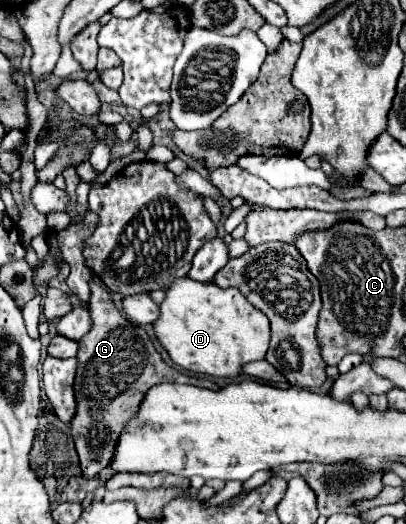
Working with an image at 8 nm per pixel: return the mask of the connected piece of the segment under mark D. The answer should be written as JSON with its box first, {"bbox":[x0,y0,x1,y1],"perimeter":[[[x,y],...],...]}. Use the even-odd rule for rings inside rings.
{"bbox":[155,277,271,377],"perimeter":[[[181,277],[179,281],[173,281],[171,289],[167,291],[165,301],[161,303],[161,317],[155,321],[155,333],[161,341],[161,345],[167,349],[173,363],[179,367],[203,373],[211,377],[239,377],[243,373],[243,365],[249,361],[265,359],[265,353],[269,349],[271,341],[271,329],[269,319],[255,309],[235,287],[221,289],[215,283],[199,283],[189,277]]]}

